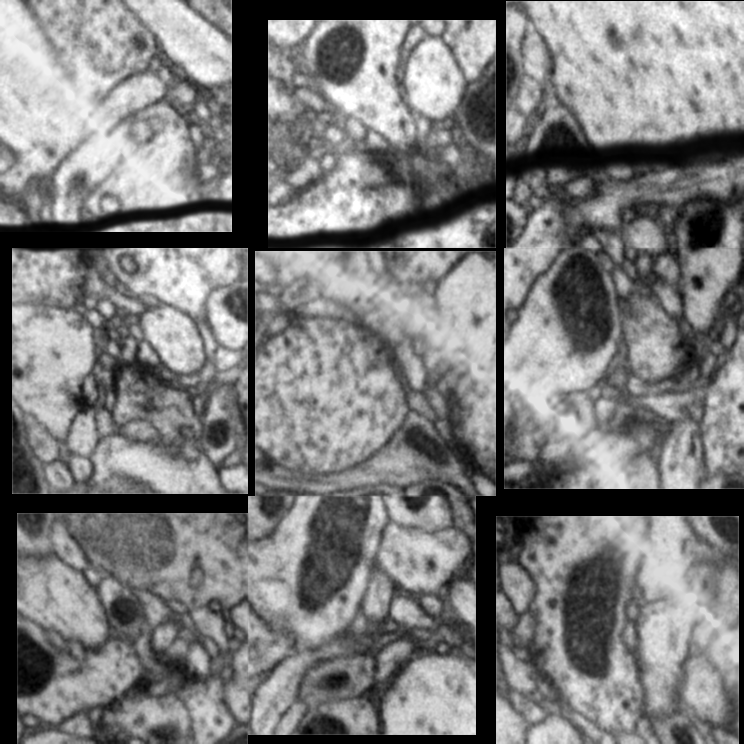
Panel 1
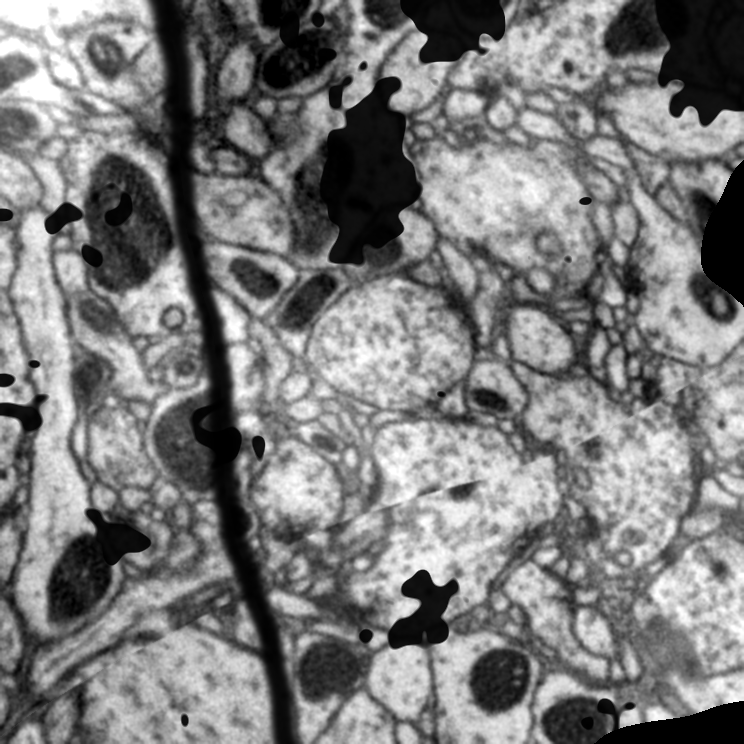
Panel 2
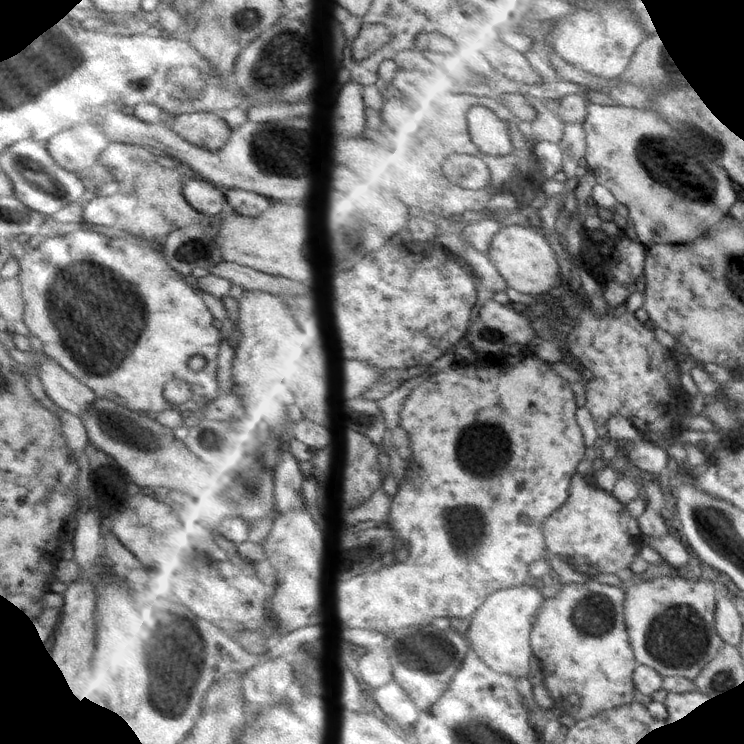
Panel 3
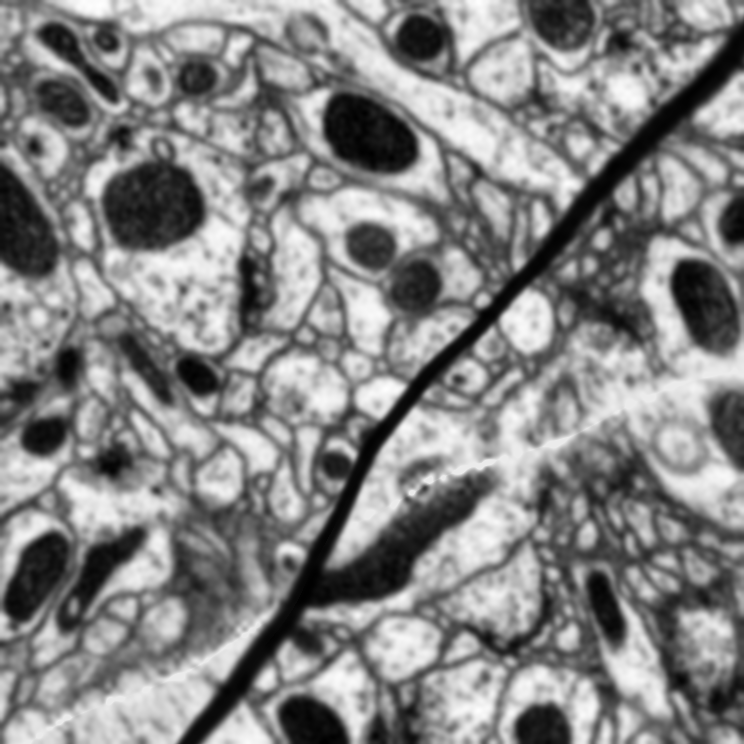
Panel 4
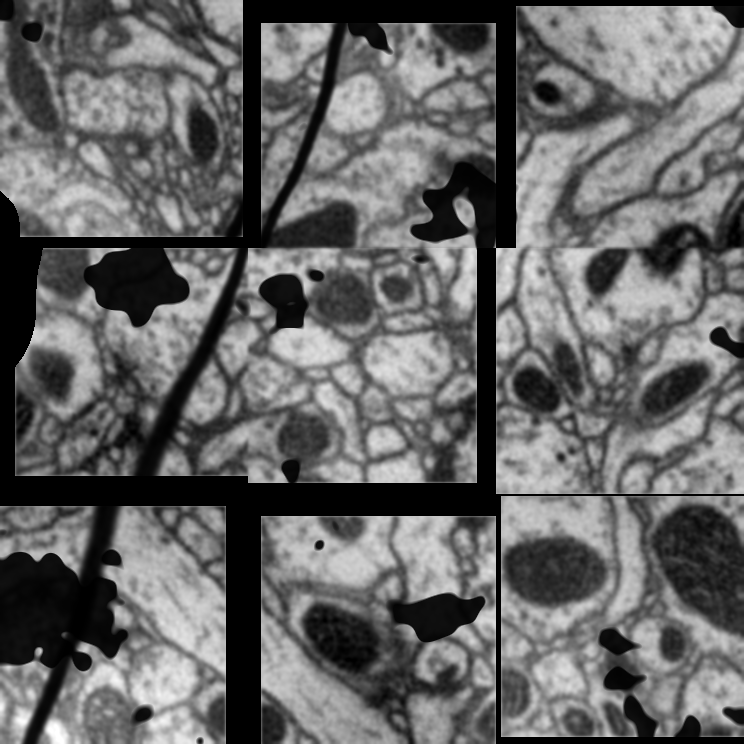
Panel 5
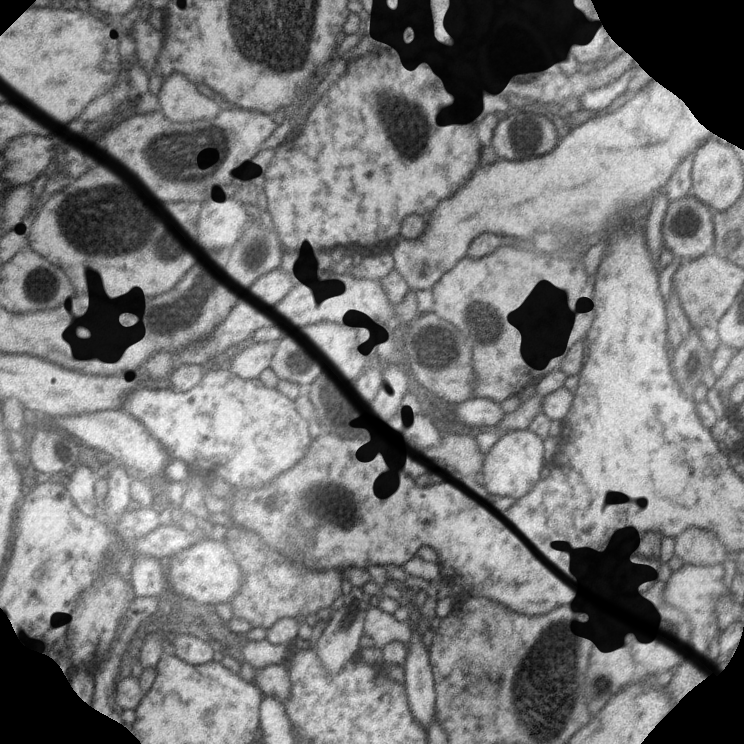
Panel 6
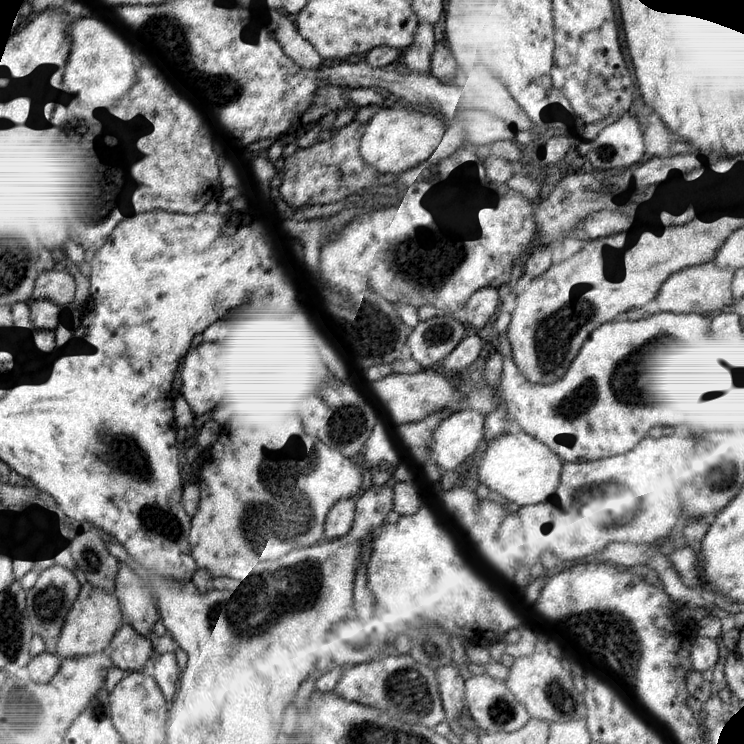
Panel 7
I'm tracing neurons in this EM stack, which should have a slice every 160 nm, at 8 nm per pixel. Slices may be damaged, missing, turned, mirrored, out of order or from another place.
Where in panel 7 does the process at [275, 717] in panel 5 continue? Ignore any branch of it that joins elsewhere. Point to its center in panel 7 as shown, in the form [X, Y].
[130, 652]

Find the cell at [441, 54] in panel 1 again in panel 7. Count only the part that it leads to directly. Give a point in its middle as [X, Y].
[398, 141]

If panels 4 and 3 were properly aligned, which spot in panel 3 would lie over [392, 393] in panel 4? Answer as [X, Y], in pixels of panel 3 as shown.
[362, 363]

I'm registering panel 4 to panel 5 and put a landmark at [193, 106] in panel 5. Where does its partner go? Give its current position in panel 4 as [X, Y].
[591, 594]

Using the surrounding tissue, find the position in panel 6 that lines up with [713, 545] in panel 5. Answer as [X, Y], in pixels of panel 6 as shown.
[257, 10]

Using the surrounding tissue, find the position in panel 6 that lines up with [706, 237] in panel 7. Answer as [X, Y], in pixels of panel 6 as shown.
[13, 333]

